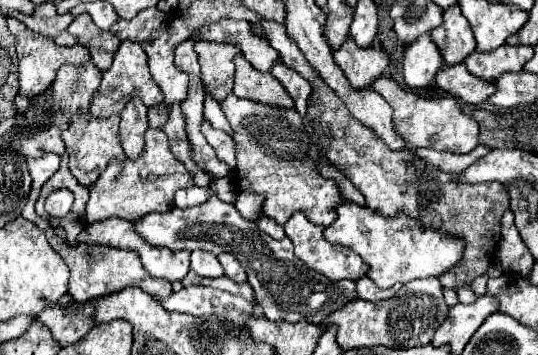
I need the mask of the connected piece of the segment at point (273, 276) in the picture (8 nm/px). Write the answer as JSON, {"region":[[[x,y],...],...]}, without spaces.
{"region":[[[217,196],[209,198],[201,206],[193,208],[173,208],[163,214],[145,214],[133,222],[133,228],[145,242],[153,246],[165,246],[169,250],[205,250],[211,254],[231,252],[243,268],[249,272],[249,284],[255,290],[257,304],[263,308],[265,318],[269,320],[287,320],[287,322],[311,322],[321,324],[329,318],[331,312],[345,306],[357,298],[353,280],[333,282],[323,274],[307,268],[301,260],[295,264],[293,244],[289,238],[273,240],[261,232],[253,222],[245,220],[233,204],[221,202]]]}

